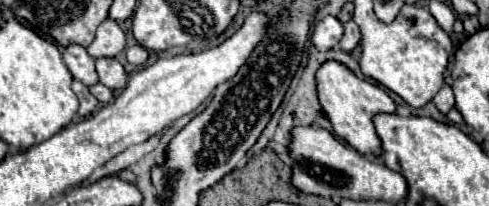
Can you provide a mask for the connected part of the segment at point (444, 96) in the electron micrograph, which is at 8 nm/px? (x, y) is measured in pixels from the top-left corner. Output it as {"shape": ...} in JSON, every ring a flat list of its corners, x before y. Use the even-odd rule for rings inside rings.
{"shape":[[443,85,443,87,439,89,439,93,433,97,433,103,437,105,437,109,439,109,441,113,447,113,447,111,455,105,455,97,453,97,451,87,449,87,449,85]]}

